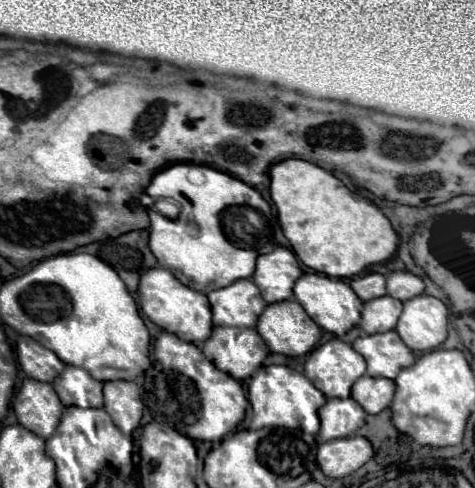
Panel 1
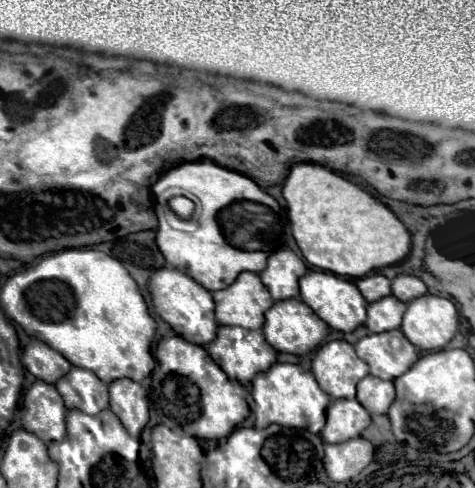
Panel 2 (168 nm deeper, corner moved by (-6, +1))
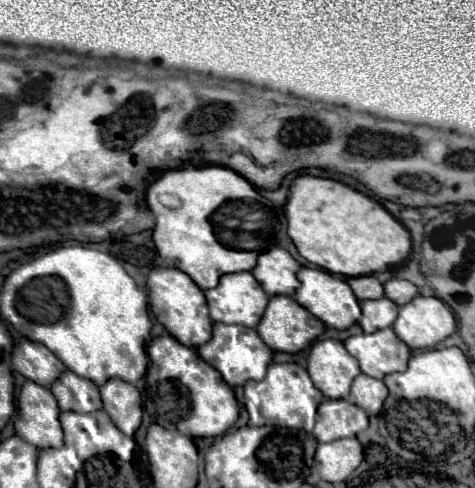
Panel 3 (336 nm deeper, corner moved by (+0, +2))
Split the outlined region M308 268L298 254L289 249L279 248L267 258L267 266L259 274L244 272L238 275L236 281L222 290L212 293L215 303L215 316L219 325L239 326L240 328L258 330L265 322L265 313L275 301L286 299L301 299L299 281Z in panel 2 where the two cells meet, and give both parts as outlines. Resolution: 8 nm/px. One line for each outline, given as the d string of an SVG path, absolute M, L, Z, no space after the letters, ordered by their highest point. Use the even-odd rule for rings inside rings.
M279 248L267 258L267 266L259 273L264 286L274 301L301 299L299 281L308 268L298 254Z
M244 272L230 286L211 293L219 325L250 330L263 327L265 313L275 303L255 272Z

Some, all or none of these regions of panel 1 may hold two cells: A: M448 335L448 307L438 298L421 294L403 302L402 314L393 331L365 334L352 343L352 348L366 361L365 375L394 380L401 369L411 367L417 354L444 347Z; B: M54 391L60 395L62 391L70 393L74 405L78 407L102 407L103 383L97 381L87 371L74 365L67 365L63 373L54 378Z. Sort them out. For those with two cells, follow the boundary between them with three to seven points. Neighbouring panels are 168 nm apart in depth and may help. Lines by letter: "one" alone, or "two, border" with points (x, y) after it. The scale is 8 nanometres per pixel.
A: two, border (395, 329), (401, 340), (417, 353)
B: one

